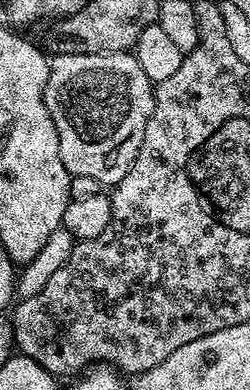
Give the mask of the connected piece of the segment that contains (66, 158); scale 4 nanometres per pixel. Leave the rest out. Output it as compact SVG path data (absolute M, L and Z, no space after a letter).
M134 52L125 53L60 53L49 61L51 70L45 87L45 103L57 127L61 147L61 163L72 177L85 175L97 179L100 186L114 187L129 171L141 139L145 139L145 123L155 106L155 85L141 71Z

